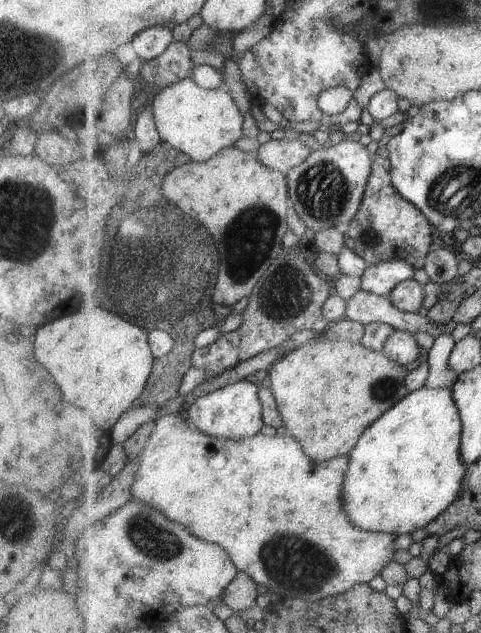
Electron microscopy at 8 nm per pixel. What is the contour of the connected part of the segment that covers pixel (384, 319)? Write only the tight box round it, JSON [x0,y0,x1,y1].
[345,289,456,338]

